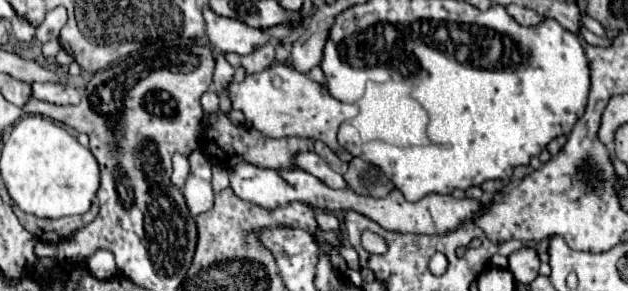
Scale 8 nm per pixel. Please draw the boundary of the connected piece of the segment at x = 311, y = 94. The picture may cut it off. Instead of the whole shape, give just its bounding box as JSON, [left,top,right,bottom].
[229,64,359,152]

